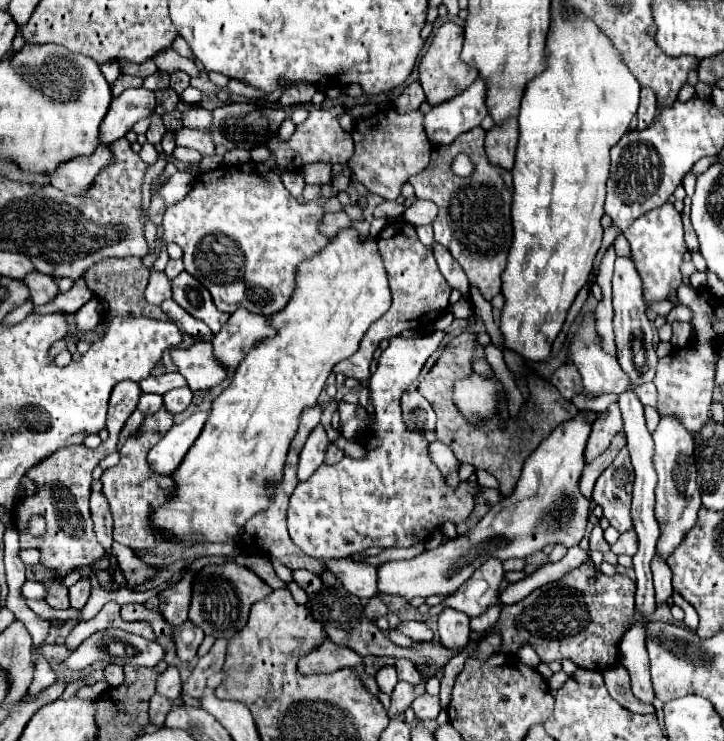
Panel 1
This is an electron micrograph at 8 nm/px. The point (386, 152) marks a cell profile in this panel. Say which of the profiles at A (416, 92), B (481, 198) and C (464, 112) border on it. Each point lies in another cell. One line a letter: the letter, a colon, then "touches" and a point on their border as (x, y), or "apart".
A: touches (402, 111)
B: touches (423, 168)
C: touches (424, 132)

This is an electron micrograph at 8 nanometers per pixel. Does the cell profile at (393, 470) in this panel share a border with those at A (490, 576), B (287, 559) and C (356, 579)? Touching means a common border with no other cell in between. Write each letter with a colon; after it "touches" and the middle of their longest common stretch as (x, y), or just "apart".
A: apart
B: touches (288, 531)
C: touches (336, 558)

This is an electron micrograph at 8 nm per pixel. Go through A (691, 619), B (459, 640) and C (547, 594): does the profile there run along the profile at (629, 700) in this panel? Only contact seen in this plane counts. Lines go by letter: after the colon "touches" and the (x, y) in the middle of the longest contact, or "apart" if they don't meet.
A: apart
B: apart
C: touches (610, 667)

